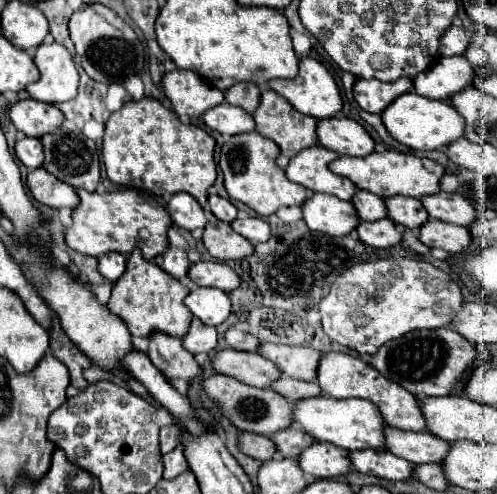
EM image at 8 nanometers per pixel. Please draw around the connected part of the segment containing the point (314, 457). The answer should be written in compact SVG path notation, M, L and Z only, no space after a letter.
M316 442L314 446L306 448L300 454L300 466L312 478L338 478L352 470L350 452L324 442Z

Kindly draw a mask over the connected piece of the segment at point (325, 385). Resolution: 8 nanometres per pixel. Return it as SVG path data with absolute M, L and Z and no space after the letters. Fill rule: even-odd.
M344 352L324 354L320 360L320 370L318 370L318 386L322 388L322 394L328 394L332 398L366 398L374 402L380 408L386 424L392 428L412 430L412 432L428 430L426 418L414 394L400 388L396 382L384 378L376 368L372 368L368 362L364 362L358 356L344 354Z

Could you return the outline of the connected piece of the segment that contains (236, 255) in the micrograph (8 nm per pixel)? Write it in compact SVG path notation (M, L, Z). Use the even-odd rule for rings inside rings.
M206 210L208 224L204 228L204 246L220 262L228 260L242 260L254 252L254 246L240 234L232 230L230 224L220 222L210 210Z

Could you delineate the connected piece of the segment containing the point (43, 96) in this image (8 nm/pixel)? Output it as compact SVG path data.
M40 44L34 56L34 64L40 70L40 80L32 86L26 86L34 100L58 104L76 96L78 72L70 52L62 44Z

